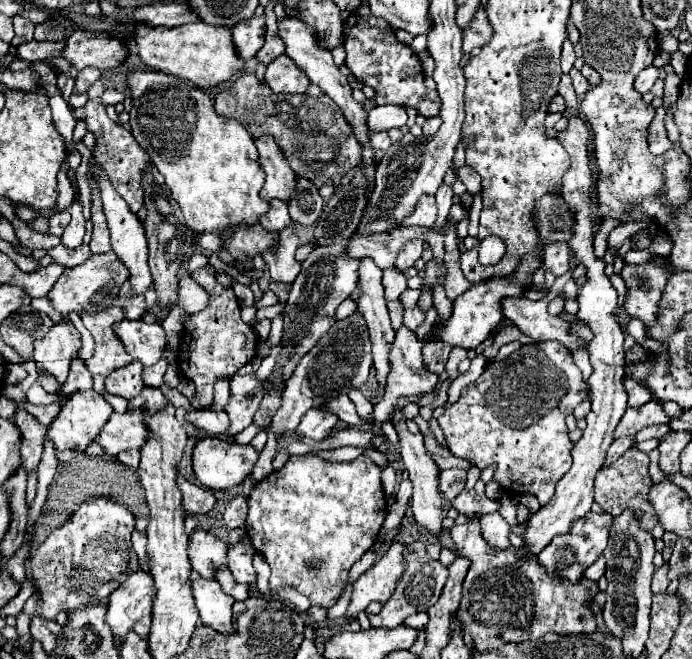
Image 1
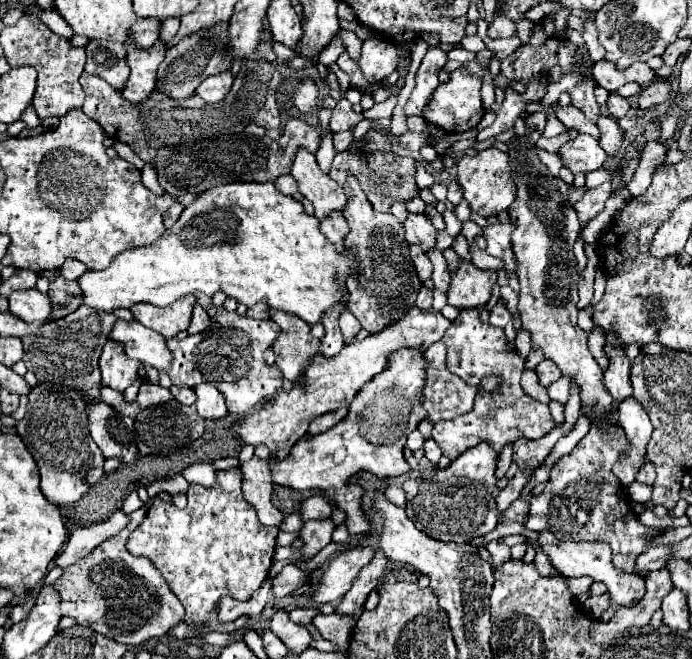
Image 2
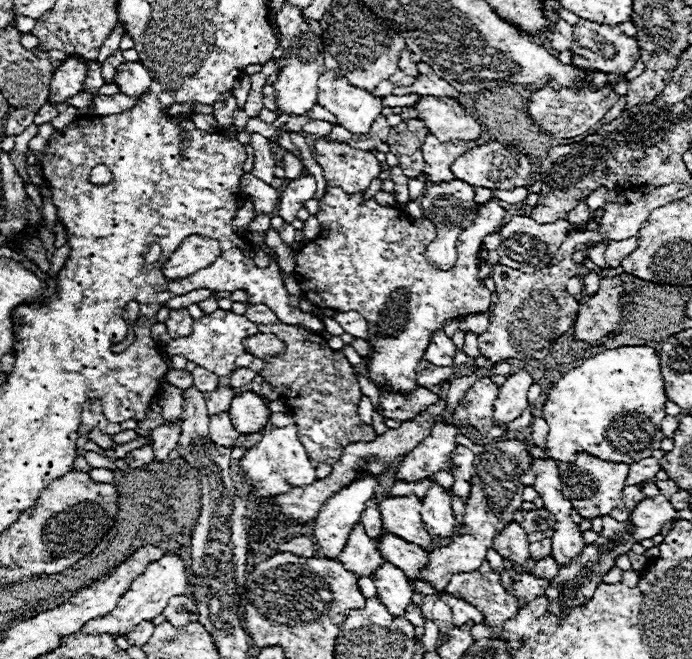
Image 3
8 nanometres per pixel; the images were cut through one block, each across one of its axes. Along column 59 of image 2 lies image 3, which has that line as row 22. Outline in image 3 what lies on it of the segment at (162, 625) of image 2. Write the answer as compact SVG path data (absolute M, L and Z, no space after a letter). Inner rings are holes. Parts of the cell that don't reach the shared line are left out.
M578 20L576 28L574 28L574 44L572 44L572 52L574 52L574 64L576 66L586 66L586 68L594 68L606 74L626 74L634 68L634 64L640 60L640 46L634 38L628 38L626 34L620 32L618 26L606 26L606 24L596 24L590 20Z

